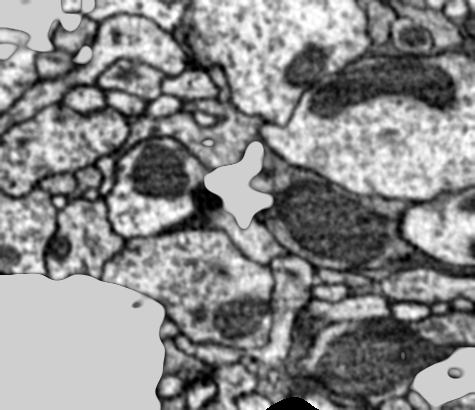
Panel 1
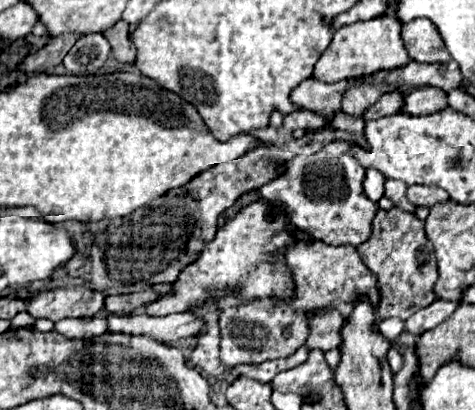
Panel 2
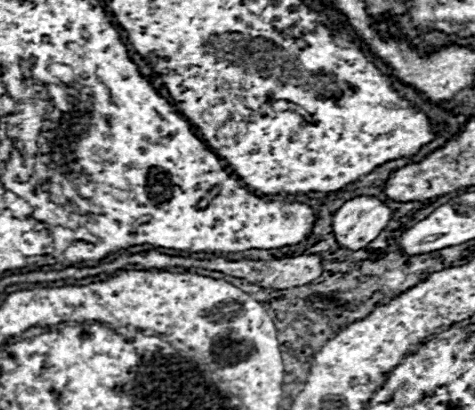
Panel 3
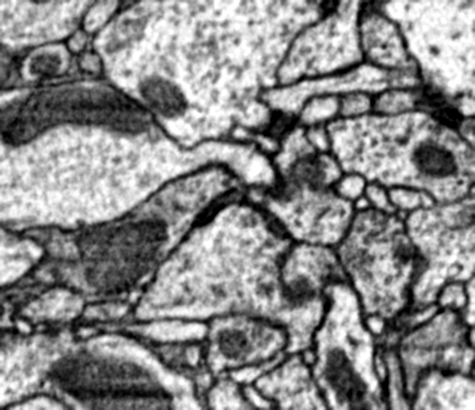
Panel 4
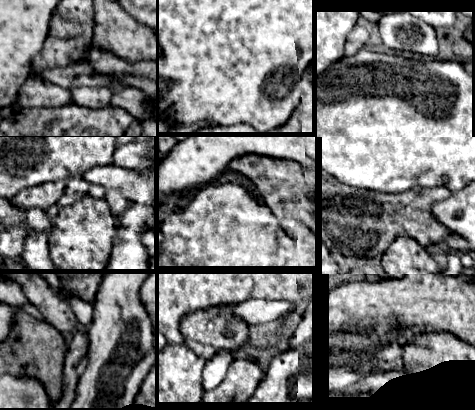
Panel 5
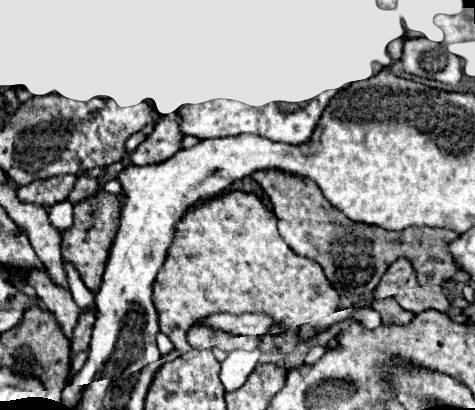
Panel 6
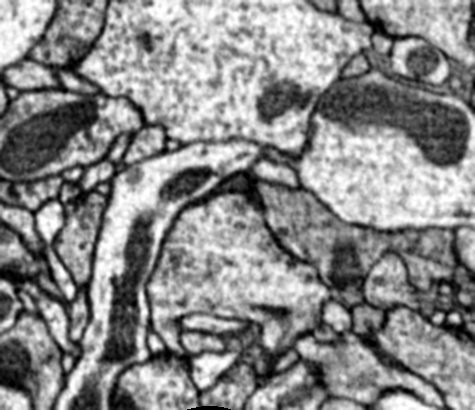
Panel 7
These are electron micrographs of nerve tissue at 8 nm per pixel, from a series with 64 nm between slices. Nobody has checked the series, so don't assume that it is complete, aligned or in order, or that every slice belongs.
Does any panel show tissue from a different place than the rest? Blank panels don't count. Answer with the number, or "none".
3

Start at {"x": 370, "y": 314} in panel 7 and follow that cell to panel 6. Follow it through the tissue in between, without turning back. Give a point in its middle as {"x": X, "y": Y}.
{"x": 393, "y": 314}

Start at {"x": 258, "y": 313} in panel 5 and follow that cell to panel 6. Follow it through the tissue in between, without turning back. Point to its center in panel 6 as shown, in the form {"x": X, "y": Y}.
{"x": 258, "y": 325}

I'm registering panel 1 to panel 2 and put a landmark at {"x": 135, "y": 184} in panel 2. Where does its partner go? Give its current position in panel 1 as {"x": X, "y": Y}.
{"x": 366, "y": 168}

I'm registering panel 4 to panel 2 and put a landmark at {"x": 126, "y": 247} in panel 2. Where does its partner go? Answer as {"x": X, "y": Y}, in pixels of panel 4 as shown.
{"x": 108, "y": 253}

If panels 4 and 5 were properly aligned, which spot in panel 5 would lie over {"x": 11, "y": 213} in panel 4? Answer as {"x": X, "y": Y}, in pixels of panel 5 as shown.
{"x": 452, "y": 171}

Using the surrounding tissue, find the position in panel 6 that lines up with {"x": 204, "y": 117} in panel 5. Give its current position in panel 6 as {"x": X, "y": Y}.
{"x": 222, "y": 123}

